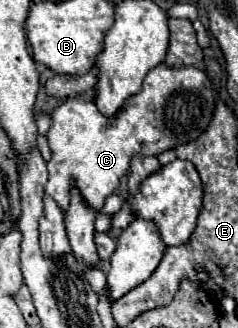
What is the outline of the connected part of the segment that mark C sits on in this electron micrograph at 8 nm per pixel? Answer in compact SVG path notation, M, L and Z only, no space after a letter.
M164 64L152 68L146 78L144 78L144 86L136 96L130 96L124 106L114 114L114 116L104 116L98 108L96 108L96 96L90 98L82 98L82 96L74 96L68 98L66 102L62 102L54 112L52 112L52 126L48 132L48 142L52 148L52 160L48 162L48 184L44 188L46 194L50 194L62 210L68 208L70 202L70 188L68 184L74 184L76 188L80 188L82 196L86 198L86 202L94 208L100 210L106 196L110 196L120 178L128 172L130 168L130 158L136 154L142 156L158 156L160 152L168 150L168 148L178 148L180 144L186 144L190 140L194 140L198 134L202 134L202 130L206 130L212 112L214 112L214 90L212 90L212 82L208 80L208 76L194 68L194 66L184 66L184 68L166 68Z

